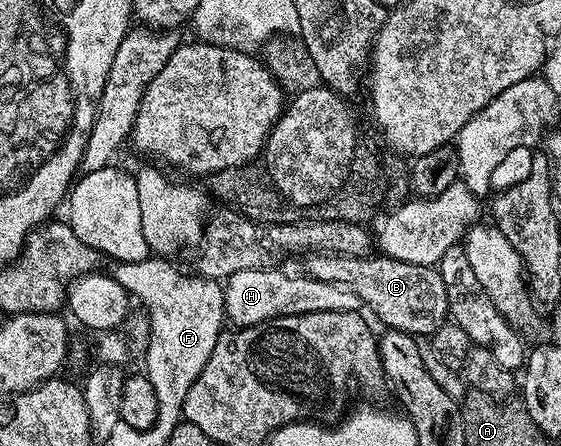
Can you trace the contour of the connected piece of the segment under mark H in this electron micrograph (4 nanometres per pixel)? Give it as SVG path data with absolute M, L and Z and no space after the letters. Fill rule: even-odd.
M262 267L237 271L226 279L223 293L226 320L235 324L235 327L256 325L268 321L271 317L309 315L317 311L354 313L361 305L358 295L341 283L325 283L321 279L313 279L306 275L294 277L293 274L282 273L279 269Z

